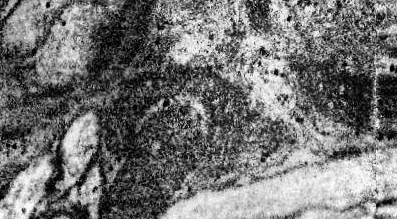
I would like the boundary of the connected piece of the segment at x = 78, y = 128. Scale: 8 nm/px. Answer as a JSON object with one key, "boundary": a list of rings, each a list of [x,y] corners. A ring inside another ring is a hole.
{"boundary":[[[81,108],[71,120],[69,126],[65,126],[63,138],[61,138],[61,174],[53,184],[51,198],[57,200],[67,194],[67,190],[81,182],[85,170],[89,168],[93,156],[99,150],[99,138],[101,138],[101,122],[99,112],[95,108]]]}

